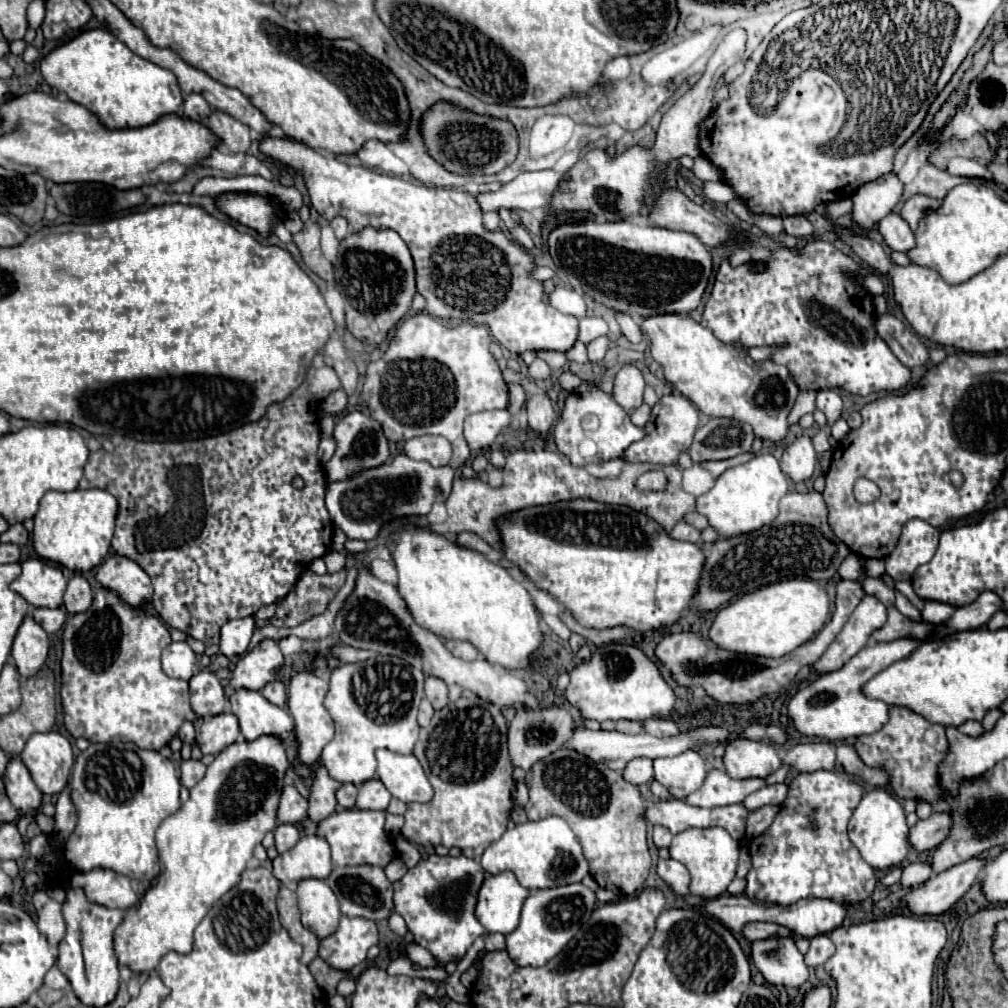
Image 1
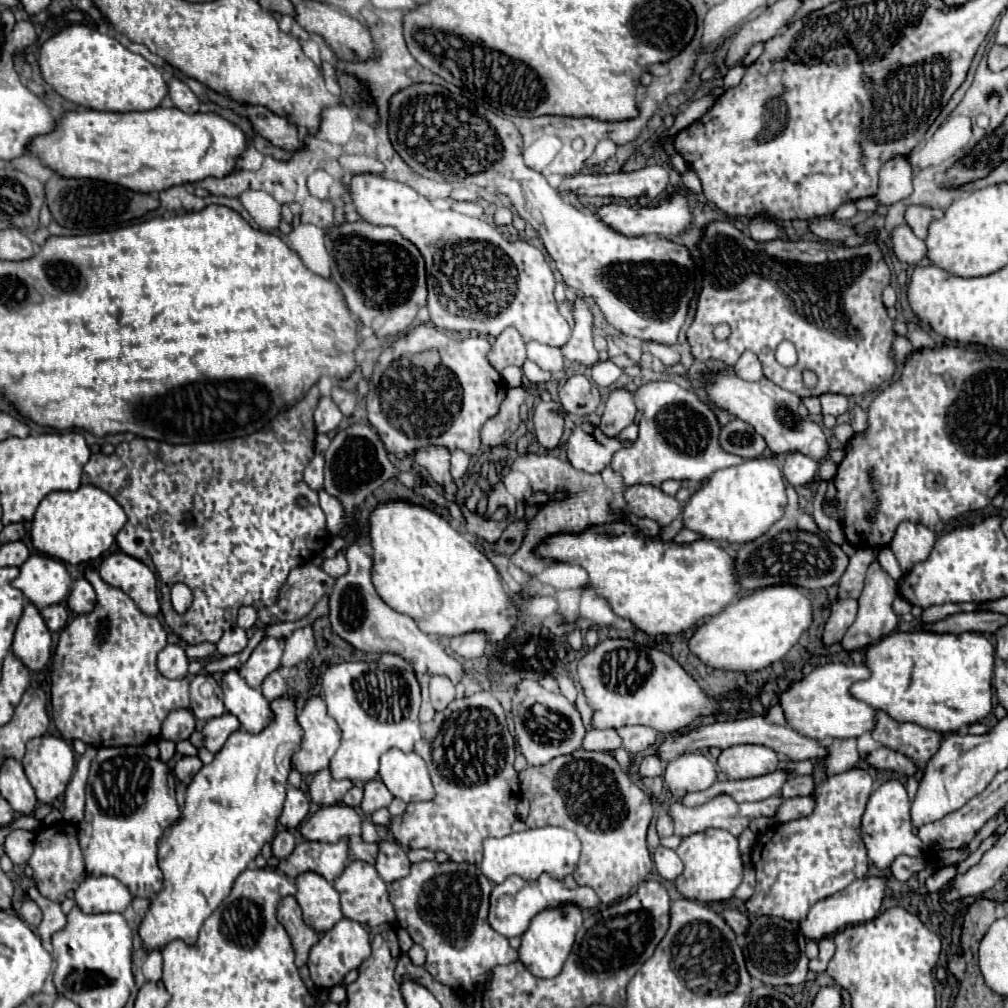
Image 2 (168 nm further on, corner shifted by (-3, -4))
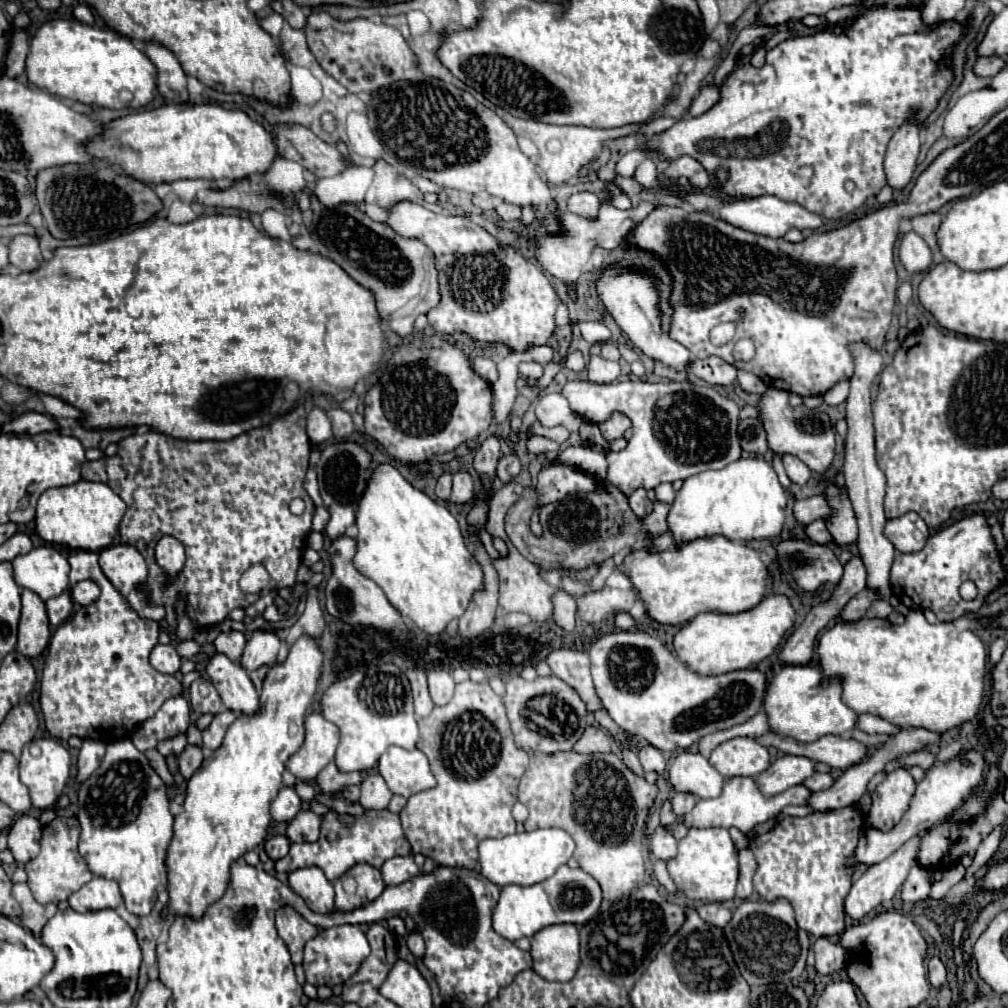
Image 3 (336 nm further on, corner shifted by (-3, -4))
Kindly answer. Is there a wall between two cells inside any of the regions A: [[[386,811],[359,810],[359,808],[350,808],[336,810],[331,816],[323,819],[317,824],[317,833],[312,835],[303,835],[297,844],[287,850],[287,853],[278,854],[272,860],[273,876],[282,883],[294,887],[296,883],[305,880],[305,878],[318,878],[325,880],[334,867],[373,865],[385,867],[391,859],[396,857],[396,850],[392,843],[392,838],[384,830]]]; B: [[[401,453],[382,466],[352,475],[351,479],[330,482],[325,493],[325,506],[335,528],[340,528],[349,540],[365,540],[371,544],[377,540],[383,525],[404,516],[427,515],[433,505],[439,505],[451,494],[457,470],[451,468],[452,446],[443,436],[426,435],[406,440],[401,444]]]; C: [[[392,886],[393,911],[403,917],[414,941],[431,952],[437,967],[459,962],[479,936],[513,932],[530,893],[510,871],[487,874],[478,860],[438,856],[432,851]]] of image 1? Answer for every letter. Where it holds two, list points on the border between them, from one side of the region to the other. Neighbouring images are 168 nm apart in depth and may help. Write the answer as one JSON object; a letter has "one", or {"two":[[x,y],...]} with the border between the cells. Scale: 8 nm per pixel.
{"A":{"two":[[315,834],[320,835],[327,842],[333,867]]},"B":{"two":[[401,452],[412,459],[427,461],[433,466],[449,465]]},"C":{"two":[[487,874],[477,893],[474,914],[488,932]]}}

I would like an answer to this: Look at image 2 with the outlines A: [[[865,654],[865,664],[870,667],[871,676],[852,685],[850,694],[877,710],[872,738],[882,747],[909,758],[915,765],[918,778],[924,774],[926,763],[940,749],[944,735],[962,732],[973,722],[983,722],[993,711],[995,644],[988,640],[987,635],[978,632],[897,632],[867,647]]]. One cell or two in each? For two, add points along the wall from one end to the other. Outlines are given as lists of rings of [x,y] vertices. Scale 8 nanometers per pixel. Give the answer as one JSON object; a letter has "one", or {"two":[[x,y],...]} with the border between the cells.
{"A":{"two":[[877,711],[881,709],[900,721],[913,721],[923,727],[933,729],[943,736]]}}

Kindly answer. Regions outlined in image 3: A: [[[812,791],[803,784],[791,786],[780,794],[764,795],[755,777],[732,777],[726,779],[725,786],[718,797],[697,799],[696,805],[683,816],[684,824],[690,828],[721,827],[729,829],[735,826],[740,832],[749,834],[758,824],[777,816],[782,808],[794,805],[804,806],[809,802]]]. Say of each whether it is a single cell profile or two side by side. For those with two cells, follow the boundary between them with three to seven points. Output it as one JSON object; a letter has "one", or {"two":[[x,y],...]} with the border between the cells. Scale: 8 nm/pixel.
{"A":"one"}

